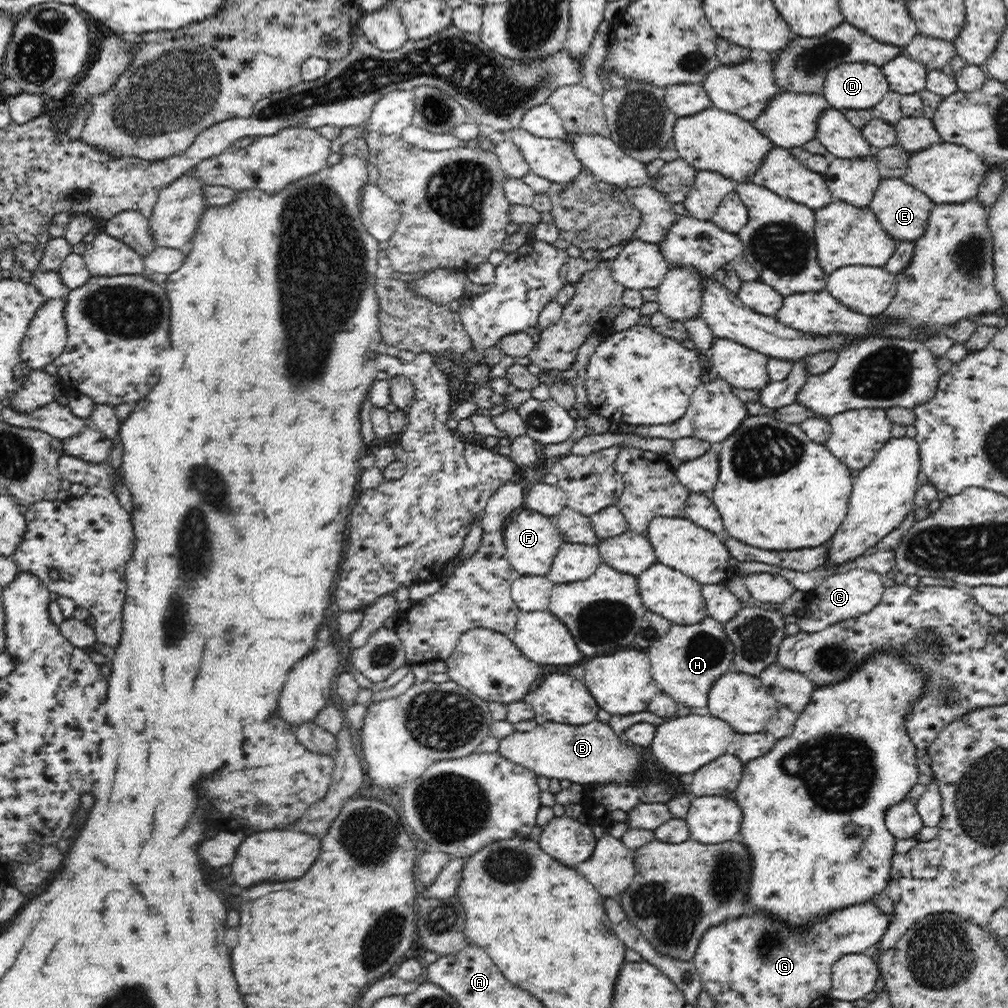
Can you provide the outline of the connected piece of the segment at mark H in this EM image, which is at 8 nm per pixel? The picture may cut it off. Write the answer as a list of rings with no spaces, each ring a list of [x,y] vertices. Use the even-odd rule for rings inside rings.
[[[708,616],[696,624],[674,624],[664,638],[656,640],[648,648],[652,678],[656,680],[658,688],[670,694],[679,704],[696,708],[696,711],[706,706],[714,680],[726,672],[732,672],[734,656],[733,643],[726,635],[722,623]]]

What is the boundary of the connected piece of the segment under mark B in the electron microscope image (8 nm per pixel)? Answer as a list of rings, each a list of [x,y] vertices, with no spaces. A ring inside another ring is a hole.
[[[594,719],[588,724],[560,724],[552,721],[537,724],[529,732],[516,731],[500,739],[497,750],[514,764],[529,768],[534,774],[559,781],[568,780],[576,787],[586,784],[632,783],[637,780],[640,755],[623,736]]]

